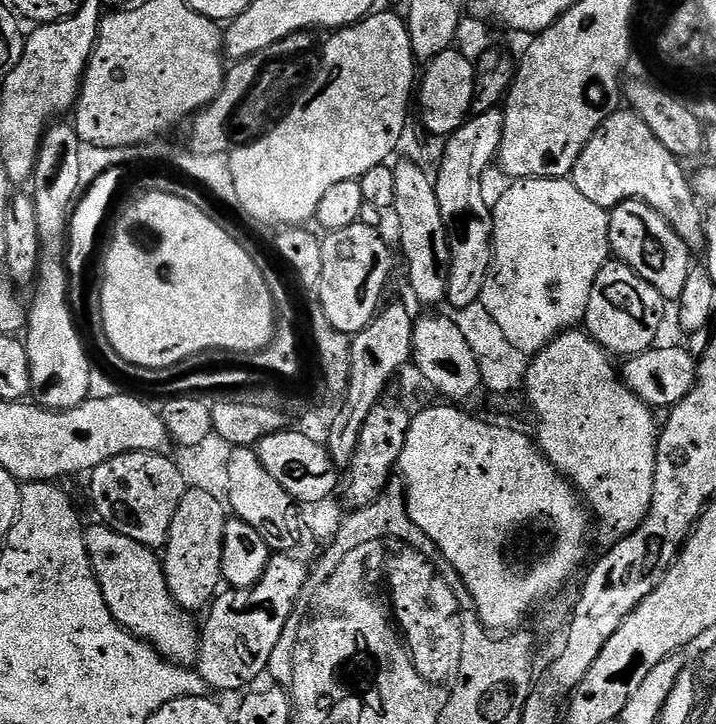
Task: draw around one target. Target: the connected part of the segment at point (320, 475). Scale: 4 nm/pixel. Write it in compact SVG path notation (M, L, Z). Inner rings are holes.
M281 430L262 438L258 445L260 461L266 470L286 490L292 495L293 501L301 505L320 502L322 499L331 497L336 491L336 483L341 483L342 476L336 464L332 461L332 456L328 453L325 445L312 442L305 435L295 430Z

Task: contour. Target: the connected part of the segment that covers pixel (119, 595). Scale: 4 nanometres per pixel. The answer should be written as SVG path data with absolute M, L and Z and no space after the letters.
M103 522L88 524L84 530L84 541L90 558L90 566L96 575L98 586L102 590L102 598L110 610L110 614L132 636L145 640L150 647L155 648L160 656L181 666L192 666L196 663L196 653L200 651L200 632L192 625L193 617L176 604L166 586L166 578L162 560L153 549L134 542L134 538L126 538L126 534L118 534Z

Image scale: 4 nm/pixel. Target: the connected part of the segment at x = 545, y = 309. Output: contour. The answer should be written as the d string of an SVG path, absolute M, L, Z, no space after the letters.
M534 176L527 180L512 180L509 188L501 194L497 200L494 200L492 208L492 261L486 282L482 286L482 294L479 301L484 304L490 316L498 322L506 337L509 338L511 345L516 346L518 350L535 354L541 352L549 342L562 333L575 329L581 323L586 314L586 306L590 302L590 290L594 290L594 278L602 270L602 266L609 263L610 249L608 246L608 212L602 206L594 206L590 198L585 198L578 190L578 186L572 184L571 179L551 180Z

